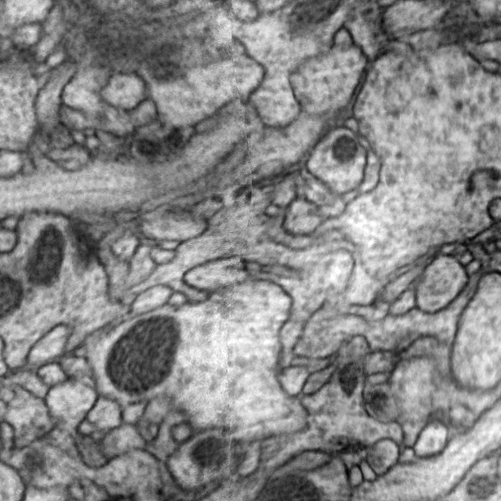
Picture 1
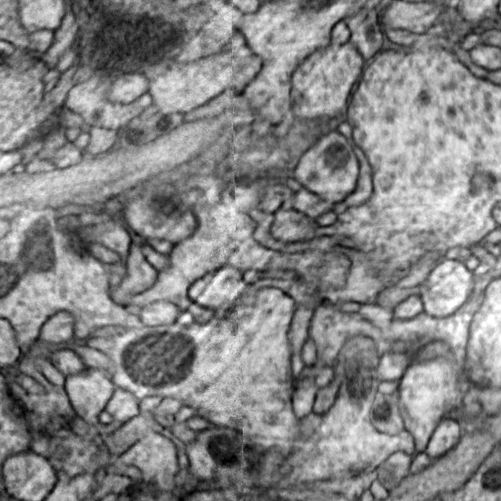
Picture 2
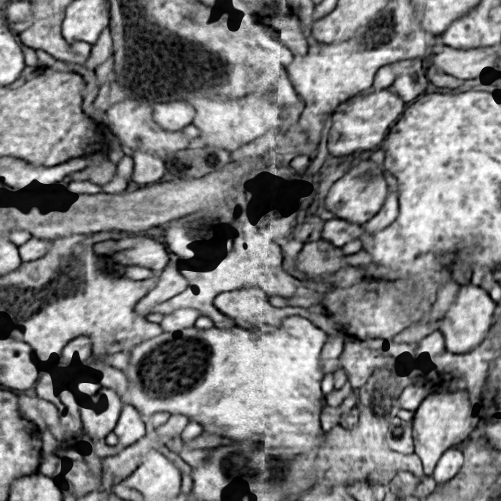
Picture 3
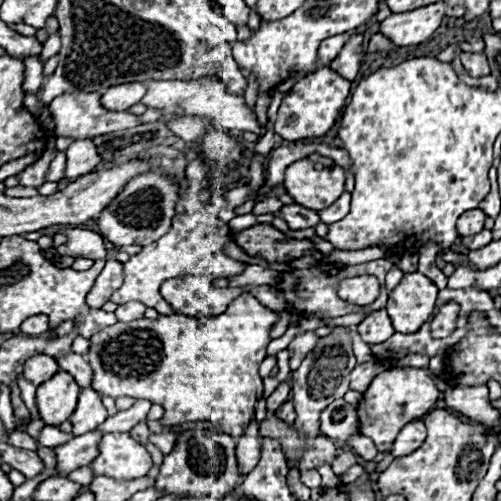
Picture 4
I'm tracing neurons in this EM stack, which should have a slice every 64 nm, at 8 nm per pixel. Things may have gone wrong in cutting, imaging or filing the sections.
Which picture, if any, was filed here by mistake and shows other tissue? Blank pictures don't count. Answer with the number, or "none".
none

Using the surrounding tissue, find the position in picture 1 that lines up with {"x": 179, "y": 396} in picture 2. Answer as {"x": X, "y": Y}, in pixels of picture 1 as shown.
{"x": 163, "y": 398}

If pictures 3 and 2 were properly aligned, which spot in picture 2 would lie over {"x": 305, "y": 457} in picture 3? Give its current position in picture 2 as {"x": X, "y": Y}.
{"x": 279, "y": 450}

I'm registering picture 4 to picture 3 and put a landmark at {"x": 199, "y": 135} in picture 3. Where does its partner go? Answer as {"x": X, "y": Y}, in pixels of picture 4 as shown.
{"x": 142, "y": 112}

